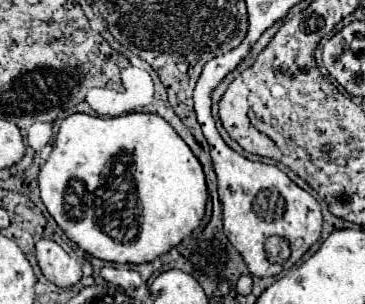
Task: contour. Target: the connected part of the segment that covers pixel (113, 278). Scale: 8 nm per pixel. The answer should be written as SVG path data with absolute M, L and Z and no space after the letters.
M105 264L101 268L101 276L109 282L109 284L115 284L115 286L121 286L121 288L139 288L143 284L139 272L127 268L127 266L119 266L119 264Z

